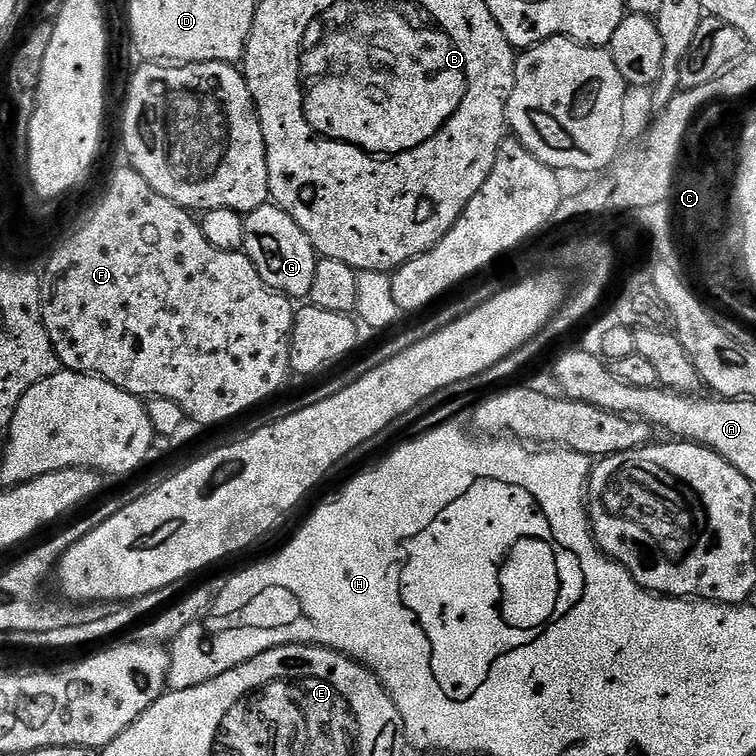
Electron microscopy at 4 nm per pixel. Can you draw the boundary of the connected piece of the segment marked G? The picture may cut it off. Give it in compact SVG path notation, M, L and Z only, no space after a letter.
M269 202L258 210L247 213L244 216L244 225L246 226L244 252L250 258L250 262L254 262L262 282L266 282L266 286L293 301L299 302L300 299L303 301L307 298L310 286L314 286L318 253L310 238L306 238L306 234L298 226L298 222L294 222L290 214L286 214Z

